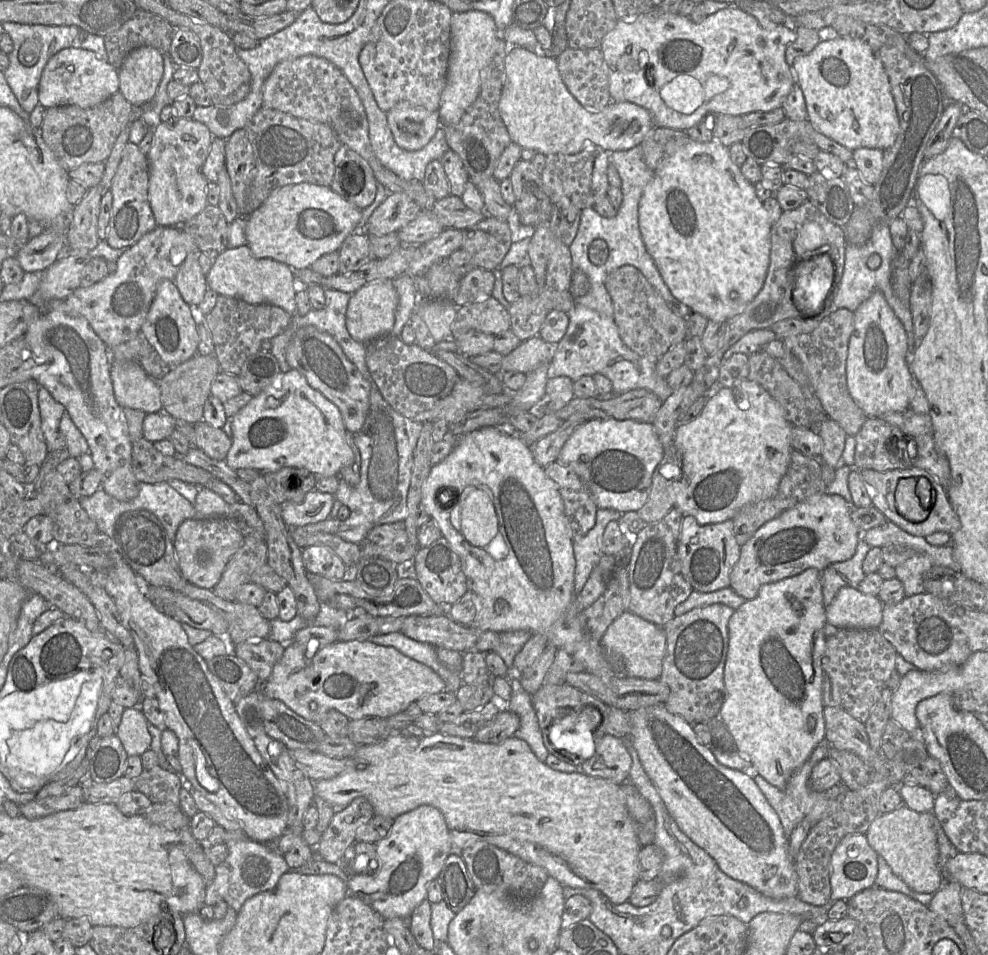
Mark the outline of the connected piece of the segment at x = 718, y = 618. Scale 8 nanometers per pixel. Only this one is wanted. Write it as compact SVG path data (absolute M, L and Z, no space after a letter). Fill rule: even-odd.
M721 603L694 608L680 616L675 616L663 628L666 633L666 654L662 673L658 678L665 683L670 694L662 704L671 714L681 716L690 724L705 723L719 716L724 698L723 672L728 651L728 622L735 609Z

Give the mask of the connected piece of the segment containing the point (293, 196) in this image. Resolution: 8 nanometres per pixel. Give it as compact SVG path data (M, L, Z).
M311 183L288 184L275 189L251 214L245 217L247 246L255 258L269 258L282 262L291 269L310 267L324 254L339 251L344 240L357 231L362 209L349 203L330 187Z

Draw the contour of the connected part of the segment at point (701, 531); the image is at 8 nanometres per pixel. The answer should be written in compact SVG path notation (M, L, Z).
M693 516L683 517L677 542L677 555L682 574L693 590L707 593L729 587L730 574L739 560L740 550L741 546L734 535L732 519L700 525Z

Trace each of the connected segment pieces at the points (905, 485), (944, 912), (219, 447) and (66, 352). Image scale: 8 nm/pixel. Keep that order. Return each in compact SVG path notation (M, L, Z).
M902 478L897 485L895 492L896 507L905 518L921 522L925 520L935 506L936 495L931 489L931 507L924 508L917 495L916 485L920 478Z
M945 881L933 894L928 909L943 917L953 927L956 922L964 920L961 890L962 886L959 882Z
M204 420L193 425L195 431L195 446L207 456L215 460L225 460L232 445L222 428L214 428Z
M64 300L41 302L41 315L27 327L24 336L32 352L32 378L46 388L69 412L76 427L87 440L94 468L101 474L101 489L119 501L130 501L139 493L139 482L132 471L132 444L117 403L111 380L110 349L91 328L86 318L68 313Z

